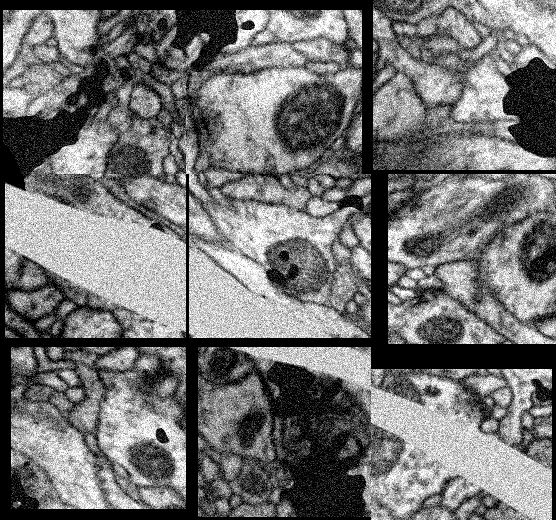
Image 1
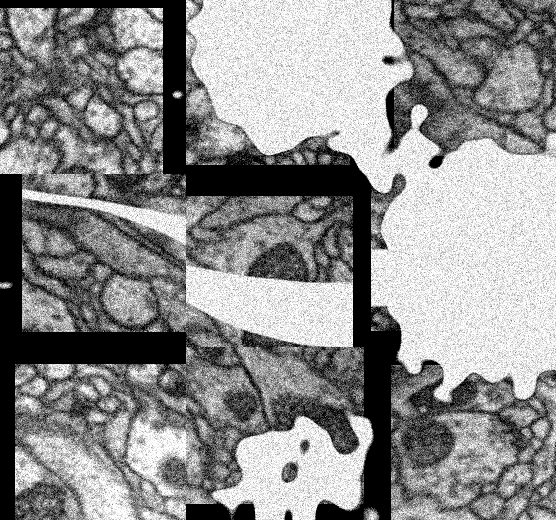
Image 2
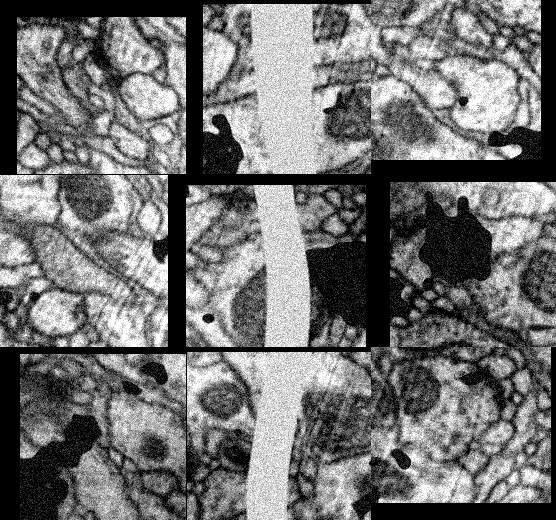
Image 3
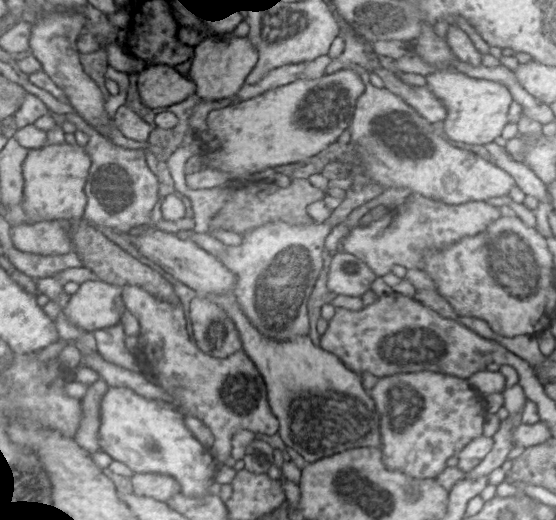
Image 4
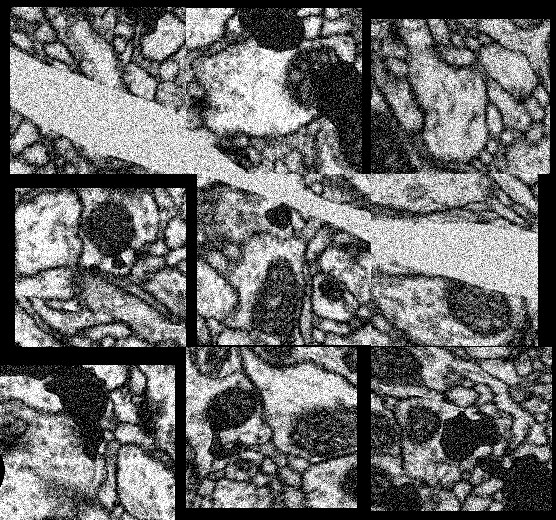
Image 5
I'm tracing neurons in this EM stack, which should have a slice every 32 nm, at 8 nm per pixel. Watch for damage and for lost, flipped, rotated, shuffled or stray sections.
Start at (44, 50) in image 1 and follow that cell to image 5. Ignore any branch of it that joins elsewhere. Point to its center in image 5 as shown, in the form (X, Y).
(45, 34)

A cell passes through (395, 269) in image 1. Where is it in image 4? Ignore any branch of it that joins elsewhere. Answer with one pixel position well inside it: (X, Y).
(351, 278)

